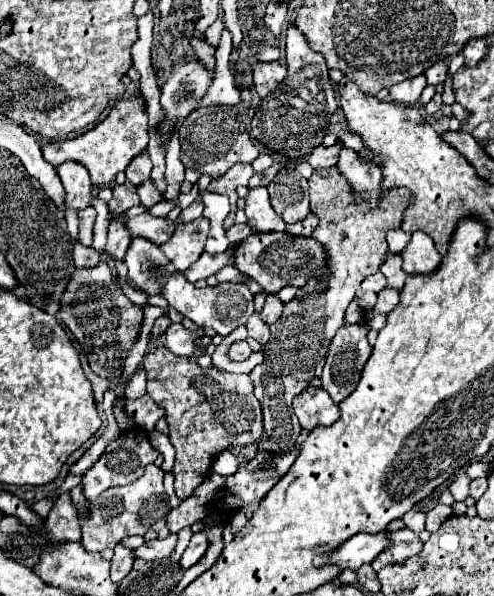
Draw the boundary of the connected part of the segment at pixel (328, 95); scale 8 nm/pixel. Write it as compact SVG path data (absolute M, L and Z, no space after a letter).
M295 24L287 28L285 48L287 48L287 70L289 70L287 80L279 84L275 92L267 94L261 100L261 106L251 120L251 136L263 142L271 152L279 152L287 158L293 158L309 154L313 148L317 148L323 142L323 136L327 134L331 116L339 108L339 102L335 98L327 74L329 68L325 58L309 48L307 38Z

